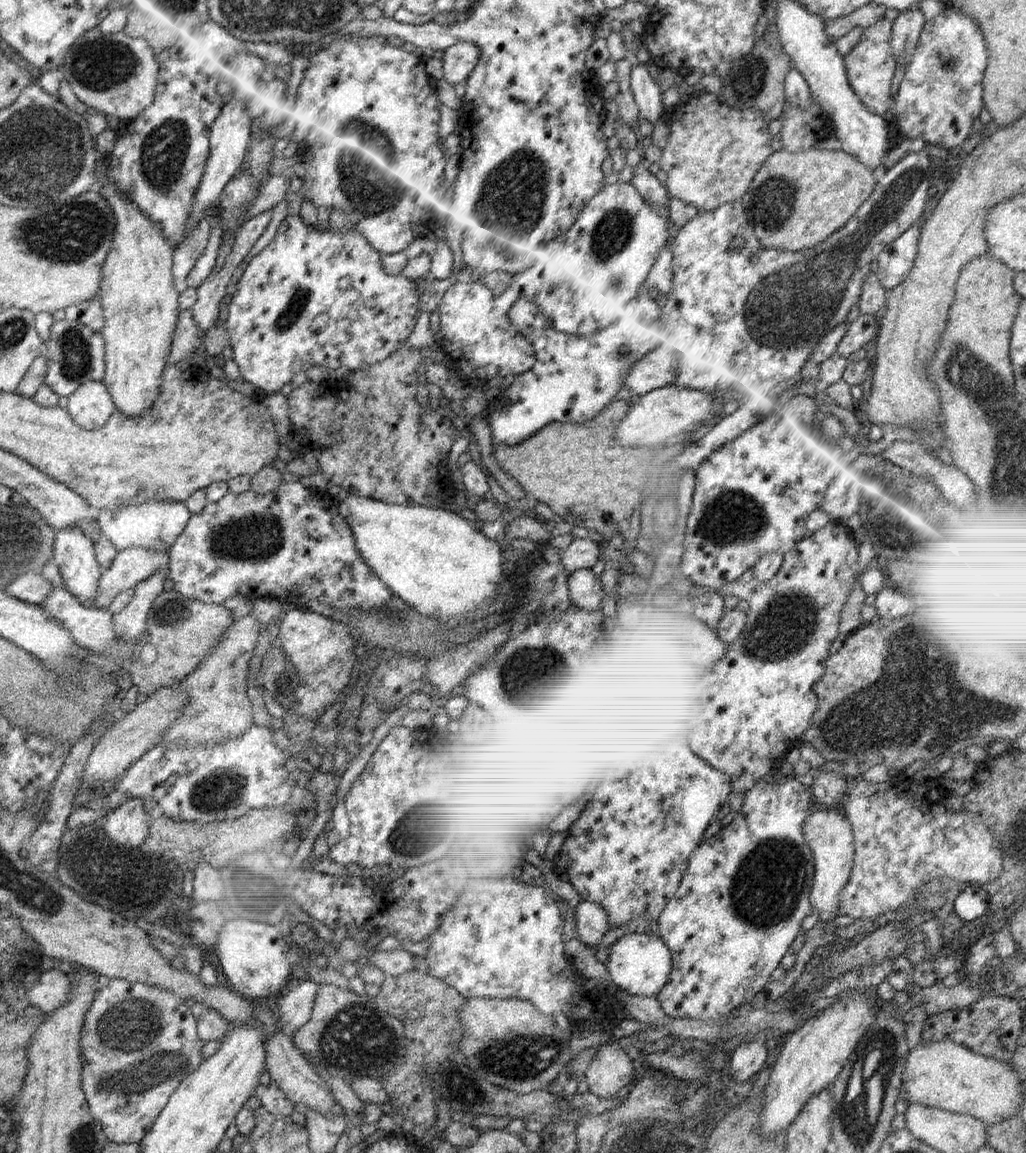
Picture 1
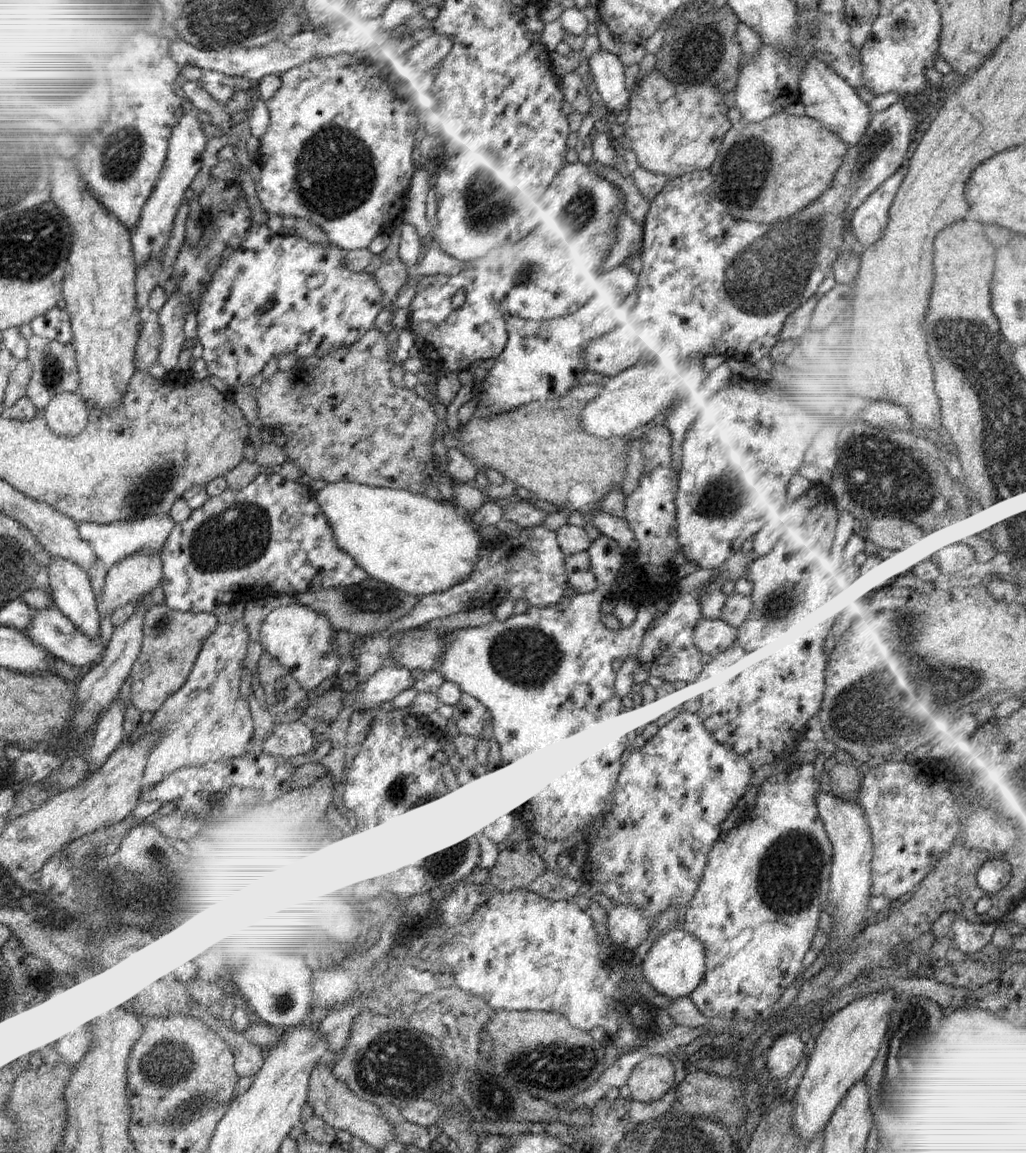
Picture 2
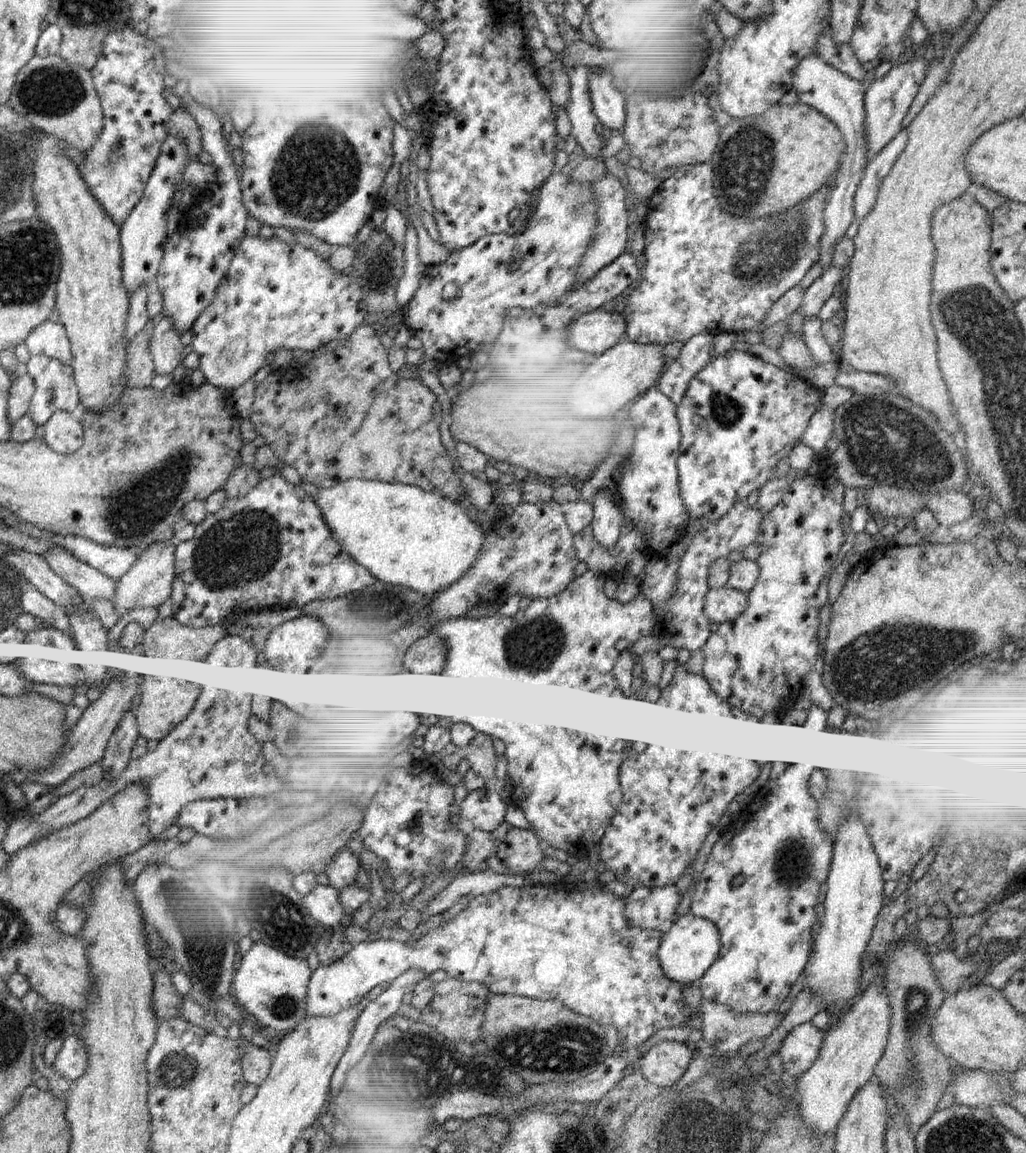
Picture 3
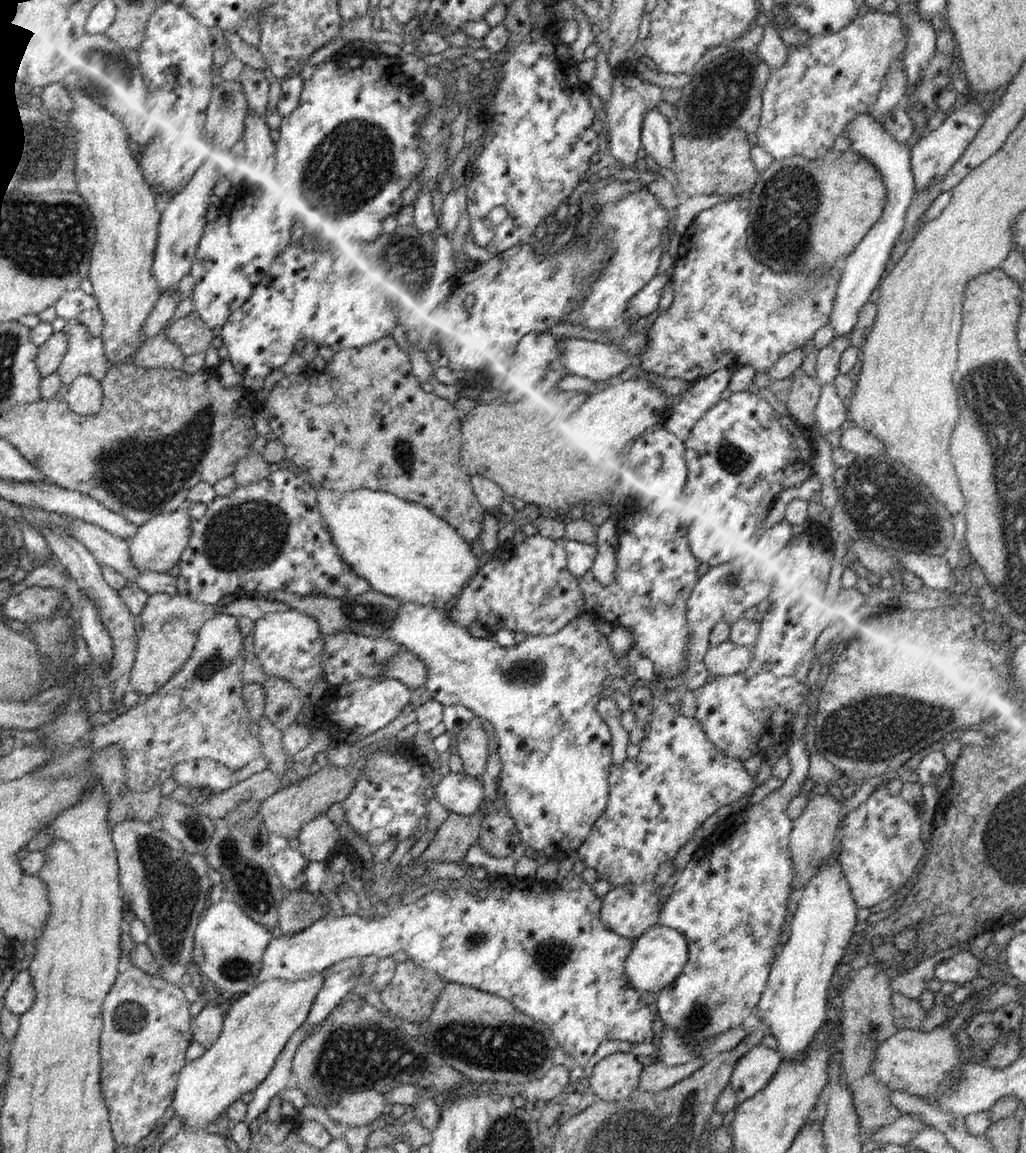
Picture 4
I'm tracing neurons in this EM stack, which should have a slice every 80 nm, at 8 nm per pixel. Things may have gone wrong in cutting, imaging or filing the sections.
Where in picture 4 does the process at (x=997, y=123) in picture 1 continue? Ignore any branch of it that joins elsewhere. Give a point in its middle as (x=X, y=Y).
(x=995, y=8)

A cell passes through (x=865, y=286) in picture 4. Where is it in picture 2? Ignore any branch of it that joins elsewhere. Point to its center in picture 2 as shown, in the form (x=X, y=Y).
(x=828, y=98)

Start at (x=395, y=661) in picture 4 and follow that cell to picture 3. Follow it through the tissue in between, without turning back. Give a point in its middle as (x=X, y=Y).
(x=426, y=659)

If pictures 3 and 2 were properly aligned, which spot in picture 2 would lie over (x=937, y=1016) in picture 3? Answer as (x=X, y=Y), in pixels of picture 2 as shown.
(x=926, y=1028)

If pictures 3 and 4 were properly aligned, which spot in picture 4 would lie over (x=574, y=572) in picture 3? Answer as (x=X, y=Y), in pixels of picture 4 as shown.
(x=573, y=610)

